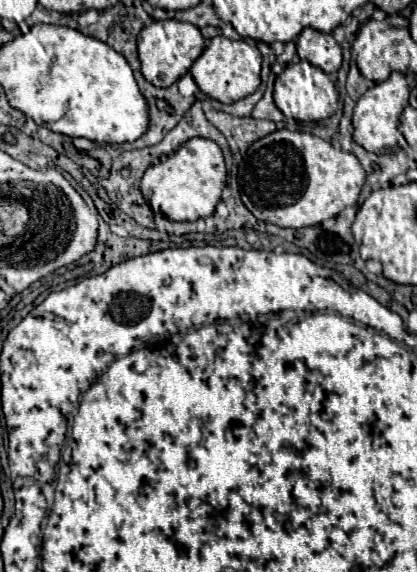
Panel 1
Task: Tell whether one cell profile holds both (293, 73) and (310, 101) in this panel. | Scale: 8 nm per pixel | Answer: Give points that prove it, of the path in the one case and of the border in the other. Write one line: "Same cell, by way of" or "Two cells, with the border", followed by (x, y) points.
Same cell, by way of (304, 85), (311, 93)

